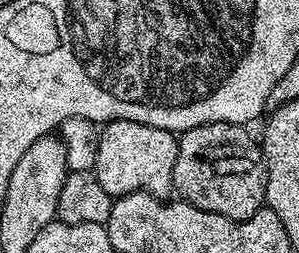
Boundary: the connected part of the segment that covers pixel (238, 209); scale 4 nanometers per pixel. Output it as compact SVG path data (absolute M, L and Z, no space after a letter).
M211 122L198 128L183 131L178 138L178 160L174 160L175 193L185 202L197 206L200 210L214 212L231 222L241 222L265 205L264 179L266 167L261 143L247 134L244 126L235 126L229 122Z

